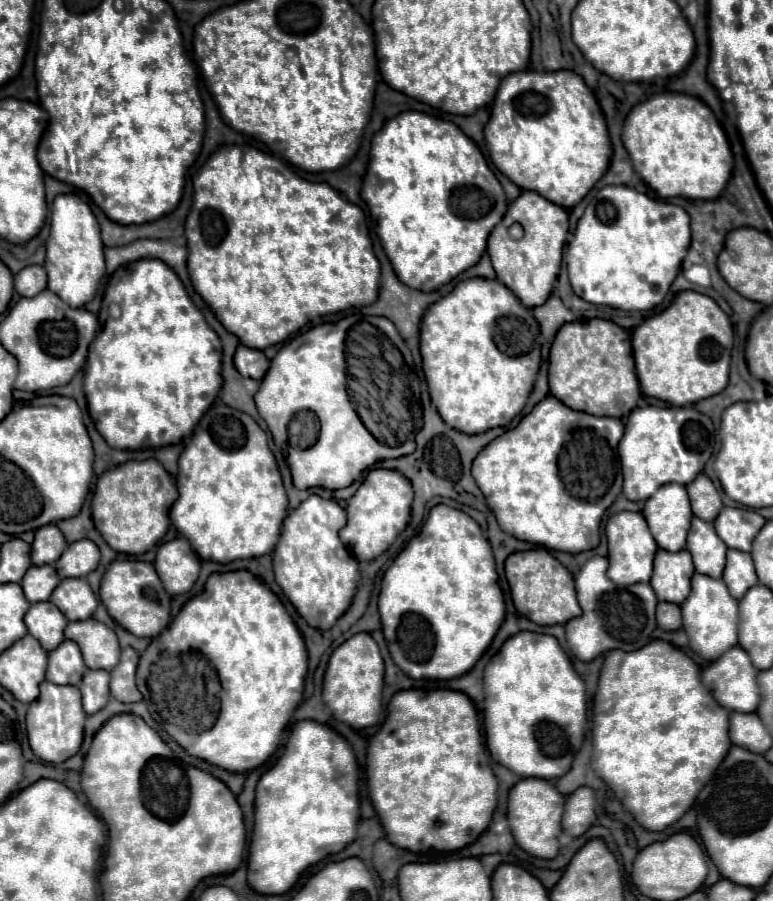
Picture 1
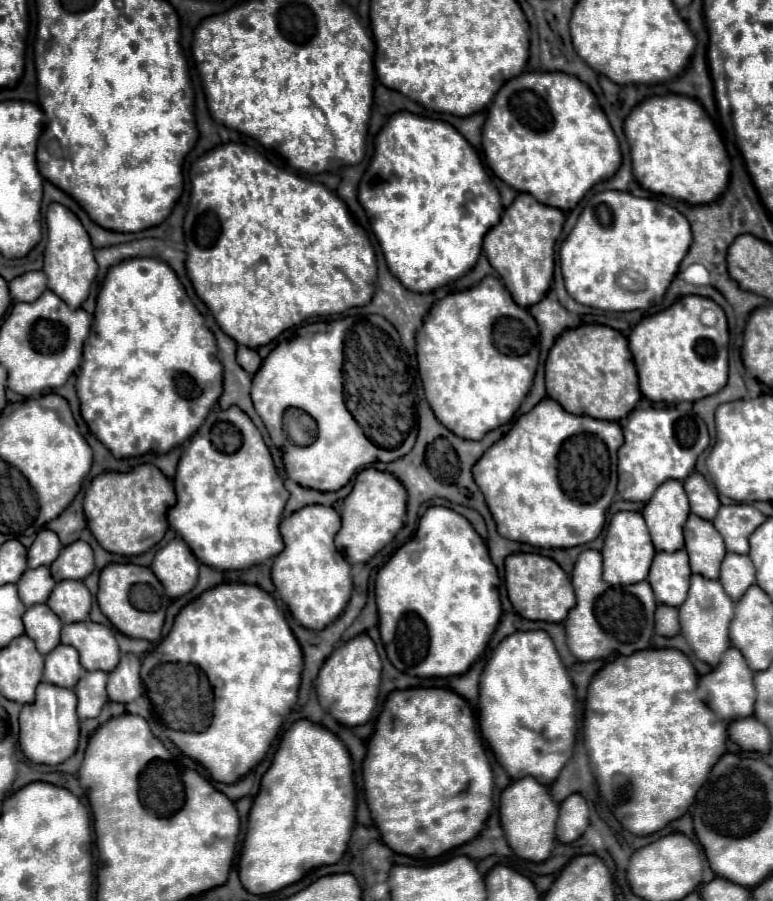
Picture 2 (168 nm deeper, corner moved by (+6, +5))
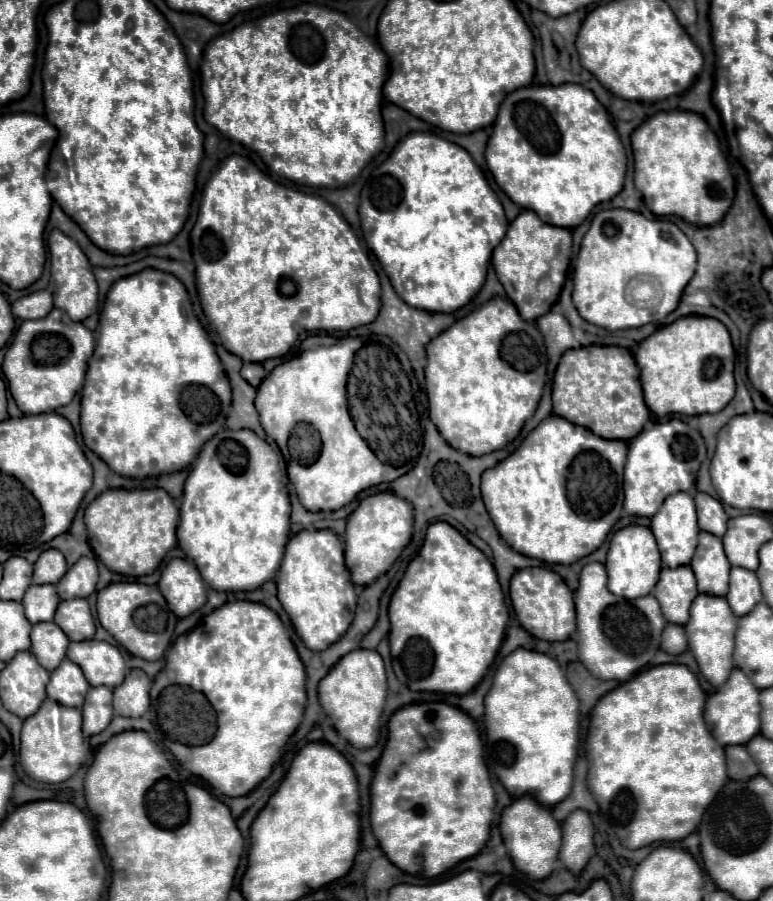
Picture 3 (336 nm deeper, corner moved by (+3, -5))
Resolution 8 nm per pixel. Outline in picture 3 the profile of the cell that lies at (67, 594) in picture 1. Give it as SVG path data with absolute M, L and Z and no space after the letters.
M85 599L61 601L55 613L55 623L69 635L69 639L91 639L95 635L95 621Z

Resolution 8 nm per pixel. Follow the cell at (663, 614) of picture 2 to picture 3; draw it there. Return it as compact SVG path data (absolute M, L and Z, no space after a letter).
M669 623L661 635L661 649L671 653L671 655L679 655L687 649L687 639L685 639L685 629L681 625Z

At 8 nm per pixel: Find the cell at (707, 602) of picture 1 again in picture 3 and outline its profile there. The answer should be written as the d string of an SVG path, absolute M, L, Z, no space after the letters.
M699 593L697 599L691 603L691 617L685 625L685 633L689 639L689 651L697 659L701 675L715 687L725 683L729 677L729 671L733 669L733 633L737 629L737 617L733 611L729 611L729 603L725 603L725 597L717 595L705 595Z

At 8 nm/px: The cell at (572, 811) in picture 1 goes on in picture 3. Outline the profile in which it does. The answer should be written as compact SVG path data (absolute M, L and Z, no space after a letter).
M573 811L562 824L559 859L571 873L579 873L593 853L593 823L587 811Z

